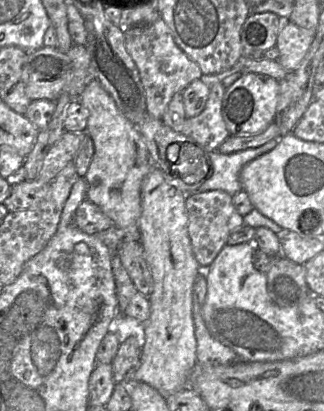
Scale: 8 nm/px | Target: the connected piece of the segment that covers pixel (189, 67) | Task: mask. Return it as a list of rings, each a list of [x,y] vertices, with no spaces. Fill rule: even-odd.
[[[160,17],[147,25],[124,28],[125,47],[139,71],[145,91],[146,107],[150,117],[162,120],[172,97],[191,82],[200,79],[202,71],[175,43],[171,30]]]

